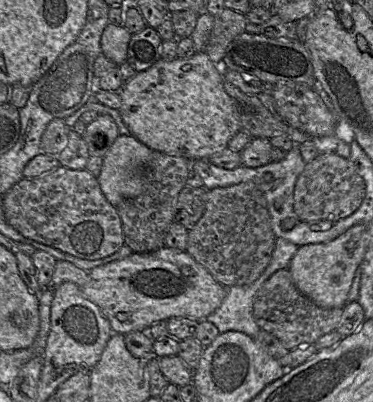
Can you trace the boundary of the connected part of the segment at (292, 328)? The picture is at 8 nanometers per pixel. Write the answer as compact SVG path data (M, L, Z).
M289 269L276 271L258 290L253 301L253 316L259 327L274 336L289 350L315 345L320 337L335 331L343 308L323 309L314 304L296 287Z

